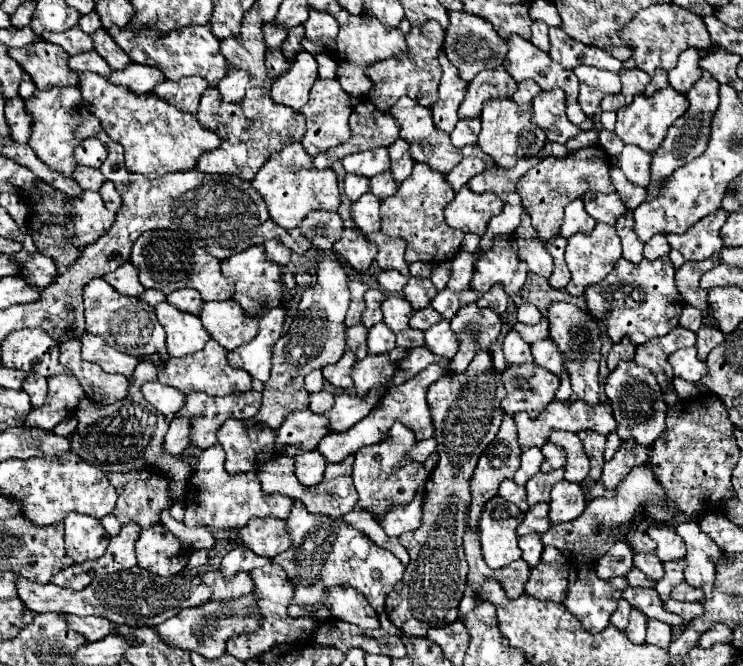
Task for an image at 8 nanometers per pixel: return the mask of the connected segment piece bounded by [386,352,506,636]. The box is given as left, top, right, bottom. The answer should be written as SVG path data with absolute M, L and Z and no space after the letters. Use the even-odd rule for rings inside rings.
M478 352L476 358L470 362L468 370L464 376L456 376L448 372L446 376L438 378L426 394L432 422L434 422L434 438L438 442L438 464L430 472L430 482L424 488L424 516L422 516L422 526L416 532L402 534L398 540L400 544L408 550L410 554L410 564L406 566L404 580L402 580L402 590L392 592L386 598L386 614L392 620L396 628L400 628L404 634L412 636L426 636L428 628L432 626L442 626L442 624L452 624L458 618L458 604L462 600L464 588L466 588L466 574L468 574L468 564L464 558L462 550L462 536L466 532L464 518L466 518L466 508L470 506L470 478L472 470L476 468L476 462L480 454L484 452L484 446L492 442L496 436L500 422L502 422L502 408L500 402L506 396L504 384L500 380L500 374L494 370L494 362L490 352Z

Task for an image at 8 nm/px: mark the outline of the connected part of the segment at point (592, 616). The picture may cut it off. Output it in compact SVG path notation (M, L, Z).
M580 564L572 570L572 578L570 578L570 586L568 586L568 598L564 600L564 606L570 610L570 614L574 618L580 620L584 630L596 634L608 626L610 616L614 614L616 604L622 598L622 592L626 588L628 588L626 578L620 576L620 578L612 578L612 580L600 580L600 578L596 578L596 572L590 564Z

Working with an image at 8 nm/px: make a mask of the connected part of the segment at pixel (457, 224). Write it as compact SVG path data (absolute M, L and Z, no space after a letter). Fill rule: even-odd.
M464 186L456 194L452 204L446 206L444 216L448 226L452 228L484 236L490 218L500 214L502 208L504 202L496 194L476 194L468 186Z

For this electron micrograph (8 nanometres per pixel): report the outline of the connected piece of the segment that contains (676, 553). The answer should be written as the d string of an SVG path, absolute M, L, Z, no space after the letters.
M652 526L652 528L648 528L648 536L658 544L656 556L660 558L660 562L680 560L686 556L684 540L676 534L676 530L672 526Z

